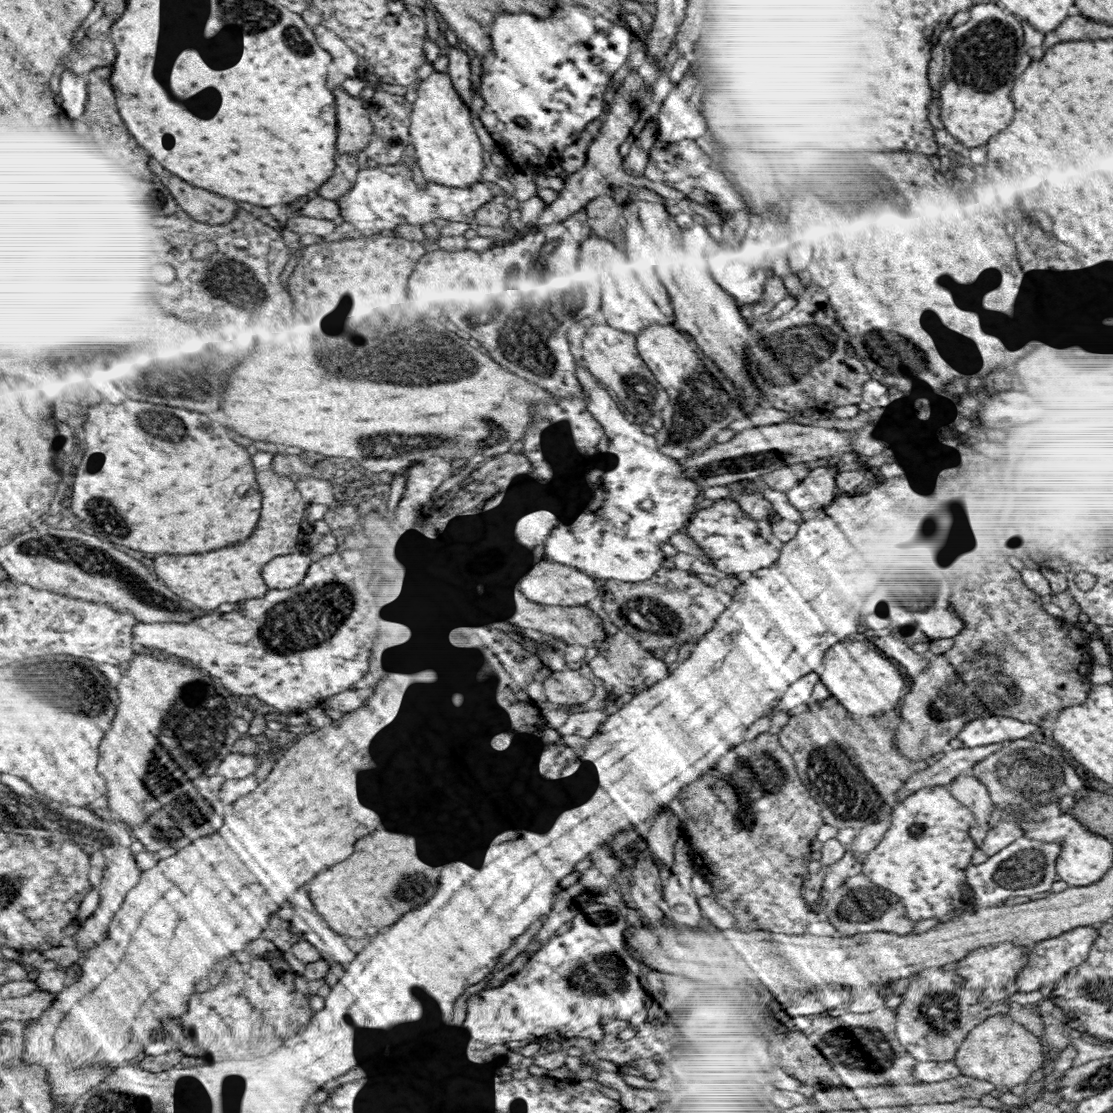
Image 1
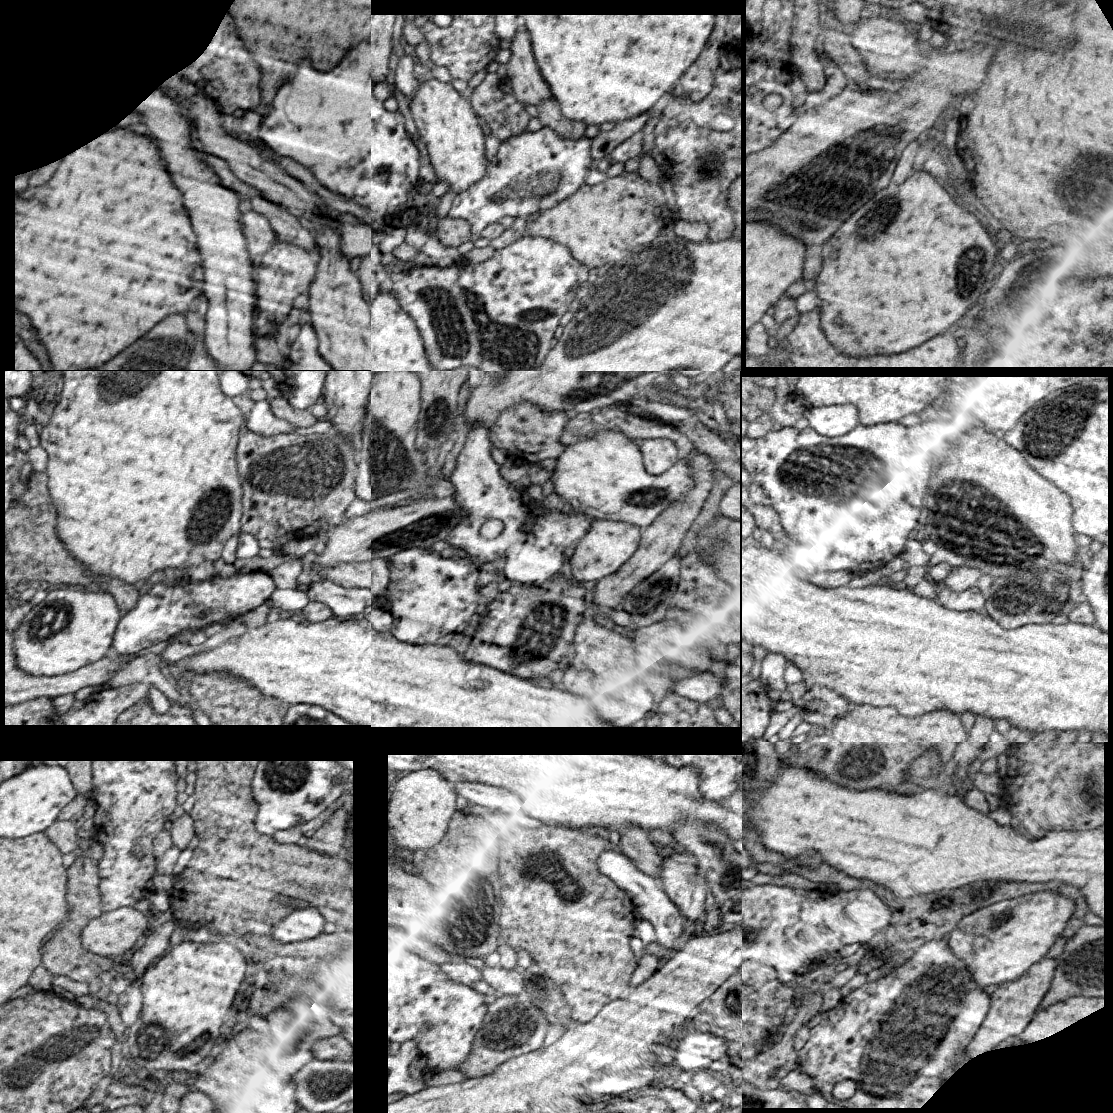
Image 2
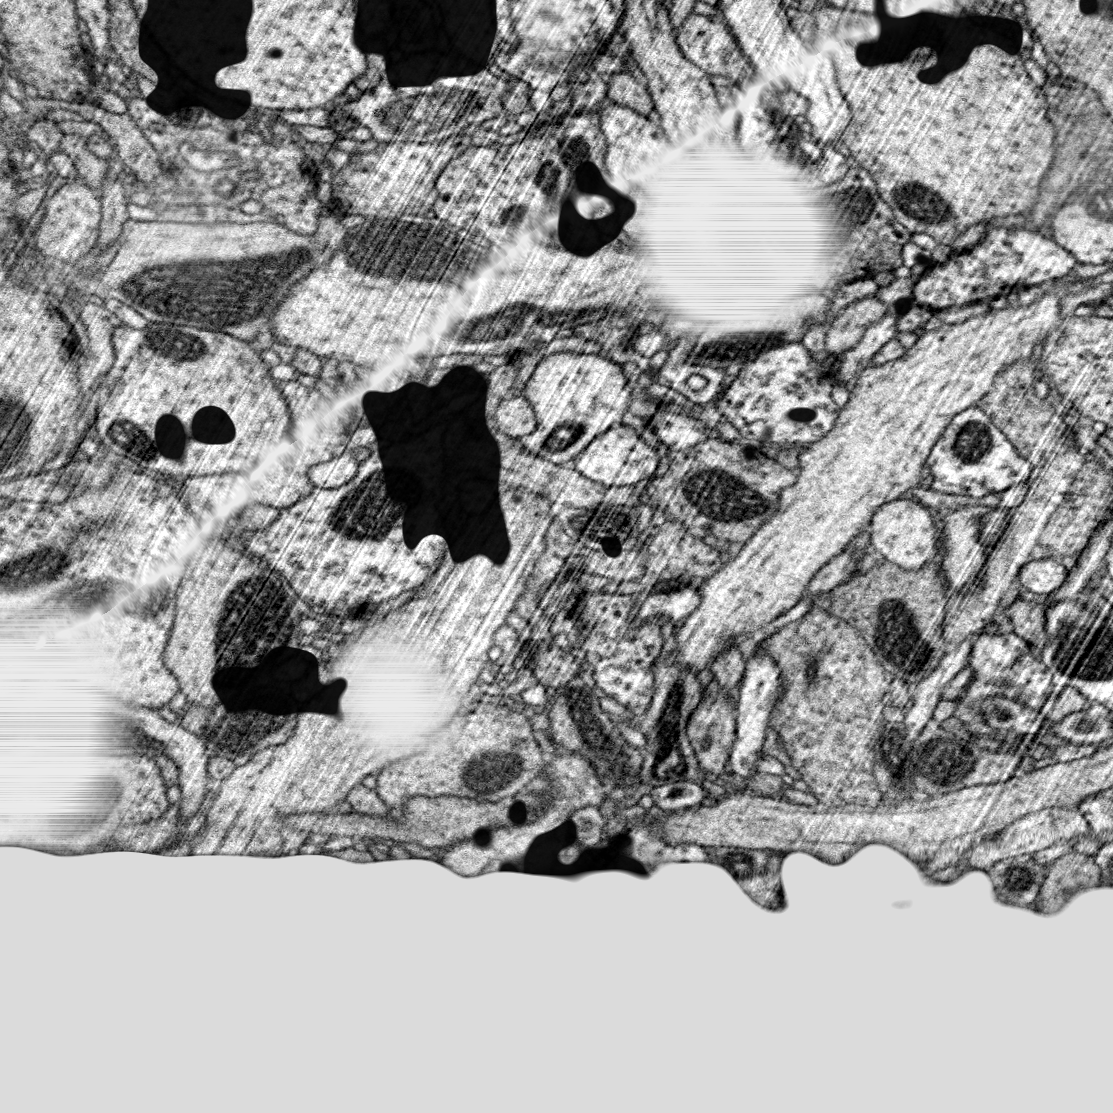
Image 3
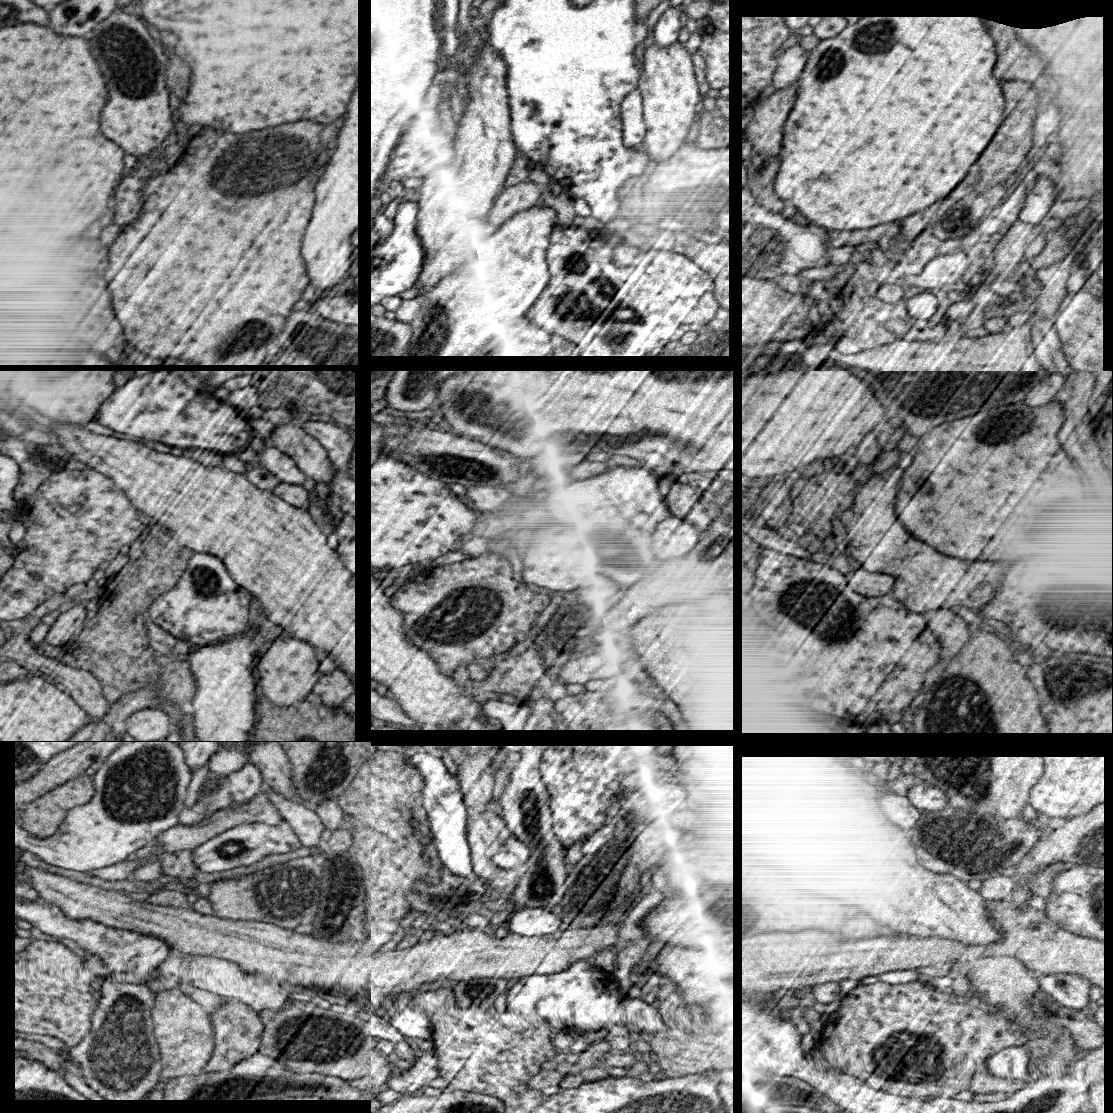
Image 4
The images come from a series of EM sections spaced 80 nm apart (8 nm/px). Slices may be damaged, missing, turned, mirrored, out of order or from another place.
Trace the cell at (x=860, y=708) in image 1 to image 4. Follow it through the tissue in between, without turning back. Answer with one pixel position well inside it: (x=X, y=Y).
(x=289, y=668)

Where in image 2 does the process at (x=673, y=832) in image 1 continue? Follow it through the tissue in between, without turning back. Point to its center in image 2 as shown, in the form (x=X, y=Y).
(x=636, y=843)

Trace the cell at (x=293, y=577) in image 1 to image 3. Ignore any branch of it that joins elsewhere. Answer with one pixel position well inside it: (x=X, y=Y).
(x=335, y=474)

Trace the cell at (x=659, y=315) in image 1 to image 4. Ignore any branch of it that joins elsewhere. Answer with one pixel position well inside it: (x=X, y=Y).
(x=507, y=269)

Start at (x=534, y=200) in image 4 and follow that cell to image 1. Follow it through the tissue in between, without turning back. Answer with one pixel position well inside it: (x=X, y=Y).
(x=602, y=213)

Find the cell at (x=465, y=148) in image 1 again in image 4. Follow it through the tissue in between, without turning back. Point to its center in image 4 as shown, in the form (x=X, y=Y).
(x=669, y=93)

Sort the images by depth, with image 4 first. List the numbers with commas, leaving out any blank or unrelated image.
4, 3, 2, 1

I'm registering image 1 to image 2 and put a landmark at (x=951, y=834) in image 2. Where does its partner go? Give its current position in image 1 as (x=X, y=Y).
(x=373, y=992)

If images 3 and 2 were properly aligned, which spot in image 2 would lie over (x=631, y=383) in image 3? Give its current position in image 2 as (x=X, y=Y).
(x=545, y=493)

